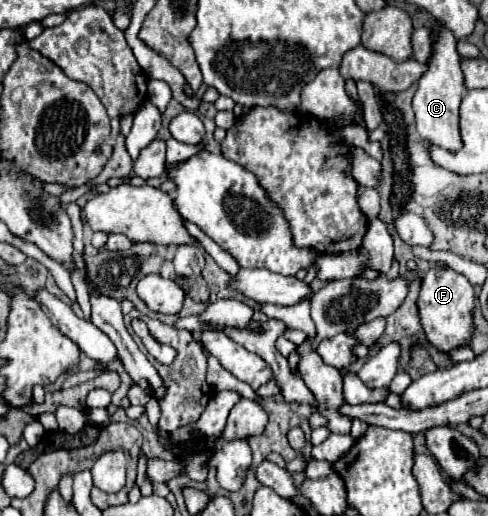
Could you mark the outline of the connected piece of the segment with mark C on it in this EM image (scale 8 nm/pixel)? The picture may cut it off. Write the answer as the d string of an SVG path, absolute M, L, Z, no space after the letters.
M440 25L438 31L434 31L434 57L428 63L428 71L418 83L418 91L414 95L414 115L416 115L416 131L420 135L420 141L428 145L436 145L442 149L448 149L452 153L462 149L462 139L460 139L460 101L466 91L464 87L464 77L460 69L460 55L456 51L456 39L454 35Z

